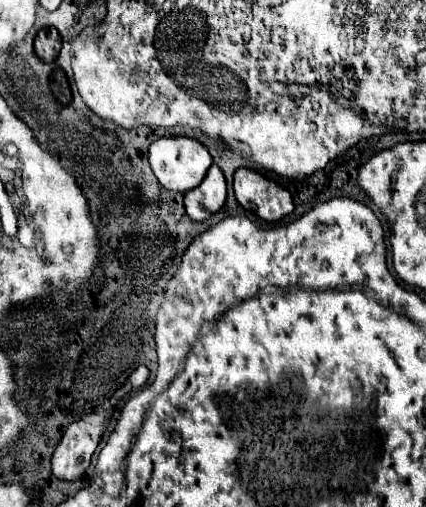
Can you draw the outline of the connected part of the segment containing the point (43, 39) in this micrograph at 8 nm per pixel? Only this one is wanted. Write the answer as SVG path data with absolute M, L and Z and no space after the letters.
M55 27L41 29L35 37L35 55L45 63L53 63L61 49L61 37Z

